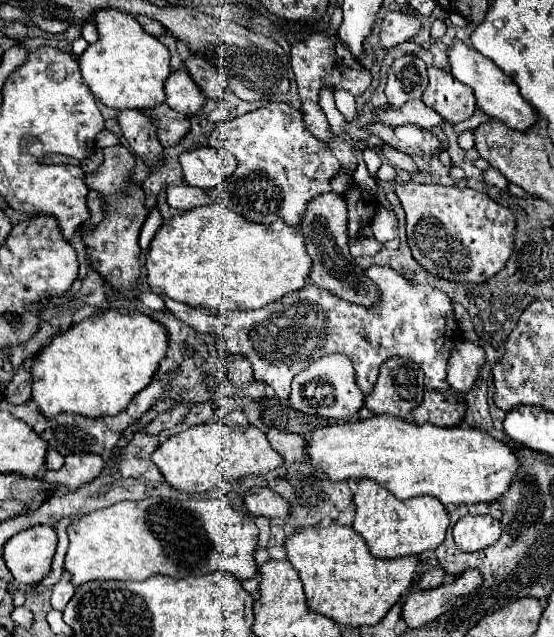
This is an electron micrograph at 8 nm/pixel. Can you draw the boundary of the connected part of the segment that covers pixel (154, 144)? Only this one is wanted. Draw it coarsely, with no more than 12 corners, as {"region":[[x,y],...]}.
{"region":[[141,110],[117,116],[129,146],[157,166],[163,146],[155,120]]}

